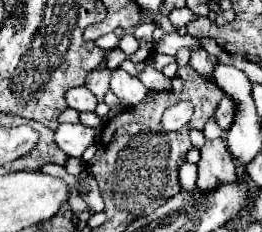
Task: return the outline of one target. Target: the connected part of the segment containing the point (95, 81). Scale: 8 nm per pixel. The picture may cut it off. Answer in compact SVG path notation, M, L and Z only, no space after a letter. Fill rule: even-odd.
M98 68L87 76L85 86L93 92L98 102L103 102L104 94L110 89L109 87L109 68Z

